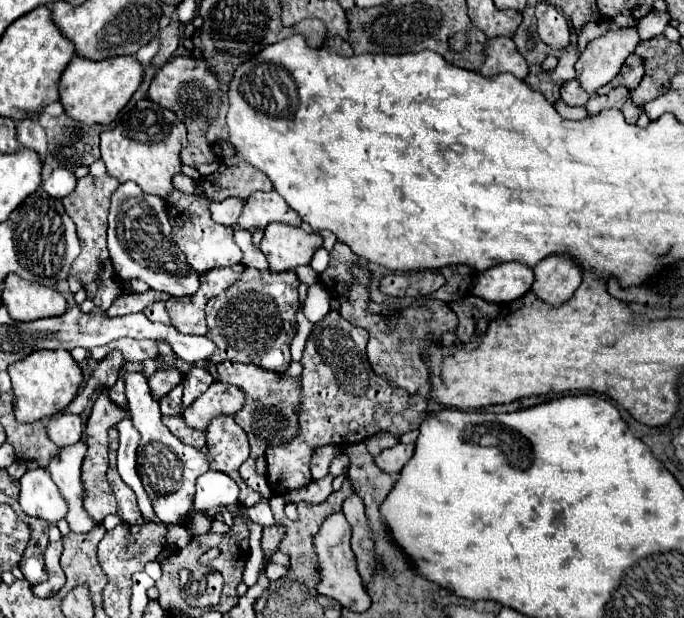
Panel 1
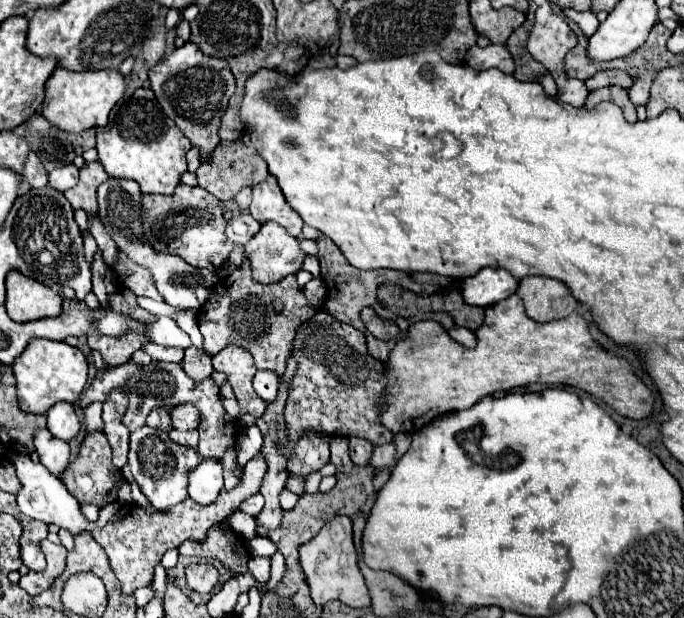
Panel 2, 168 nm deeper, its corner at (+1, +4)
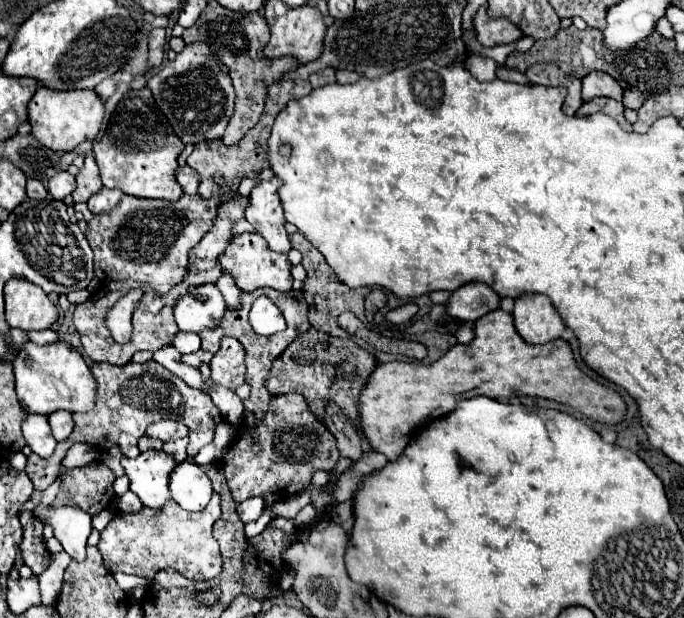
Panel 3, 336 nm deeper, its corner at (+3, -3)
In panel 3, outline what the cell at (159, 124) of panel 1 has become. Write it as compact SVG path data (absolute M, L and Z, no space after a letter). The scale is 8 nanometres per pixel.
M148 87L128 91L112 113L106 131L94 141L94 157L100 167L104 187L122 189L128 195L148 199L178 201L182 197L180 183L174 177L178 169L178 155L182 151L184 143L156 107Z

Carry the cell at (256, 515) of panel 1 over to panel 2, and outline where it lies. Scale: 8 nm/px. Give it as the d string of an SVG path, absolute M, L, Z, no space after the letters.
M254 494L254 496L248 496L242 504L240 504L240 510L242 512L246 512L246 514L250 514L250 516L256 516L256 514L260 514L260 510L264 508L264 498L262 498L262 494Z

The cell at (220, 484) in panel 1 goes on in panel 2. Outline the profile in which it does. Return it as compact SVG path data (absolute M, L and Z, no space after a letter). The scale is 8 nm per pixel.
M202 460L188 474L188 496L198 504L214 502L222 486L222 466L216 460Z

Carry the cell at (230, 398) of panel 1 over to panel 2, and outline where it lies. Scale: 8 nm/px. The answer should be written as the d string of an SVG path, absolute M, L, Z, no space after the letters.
M178 406L170 410L170 418L172 418L172 428L176 430L192 430L198 426L198 410L194 410L194 406Z

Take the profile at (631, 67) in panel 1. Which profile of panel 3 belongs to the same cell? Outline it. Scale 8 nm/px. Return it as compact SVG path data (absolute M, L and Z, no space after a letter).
M594 71L582 79L582 99L584 101L590 101L594 97L612 97L620 101L622 95L624 95L624 89L608 73Z

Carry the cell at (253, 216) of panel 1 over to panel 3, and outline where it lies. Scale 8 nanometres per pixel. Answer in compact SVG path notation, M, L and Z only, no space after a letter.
M278 177L260 181L250 193L246 219L256 227L260 235L264 235L270 249L278 253L288 253L292 249L292 243L286 231L286 217L280 205L278 189L280 189Z

